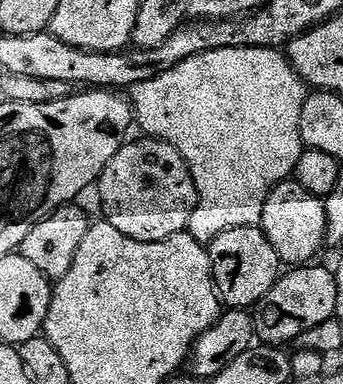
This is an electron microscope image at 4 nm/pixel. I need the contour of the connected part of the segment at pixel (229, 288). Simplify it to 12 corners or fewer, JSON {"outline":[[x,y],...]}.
{"outline":[[260,226],[208,243],[213,284],[226,307],[249,310],[283,263]]}

